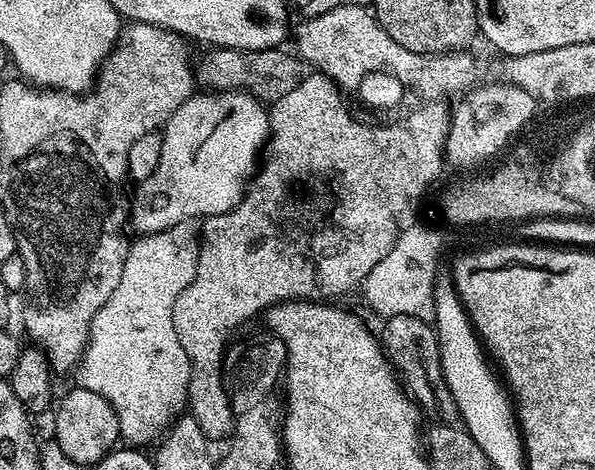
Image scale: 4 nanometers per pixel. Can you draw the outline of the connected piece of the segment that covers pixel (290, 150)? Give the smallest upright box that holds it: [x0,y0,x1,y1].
[174,72,446,440]

